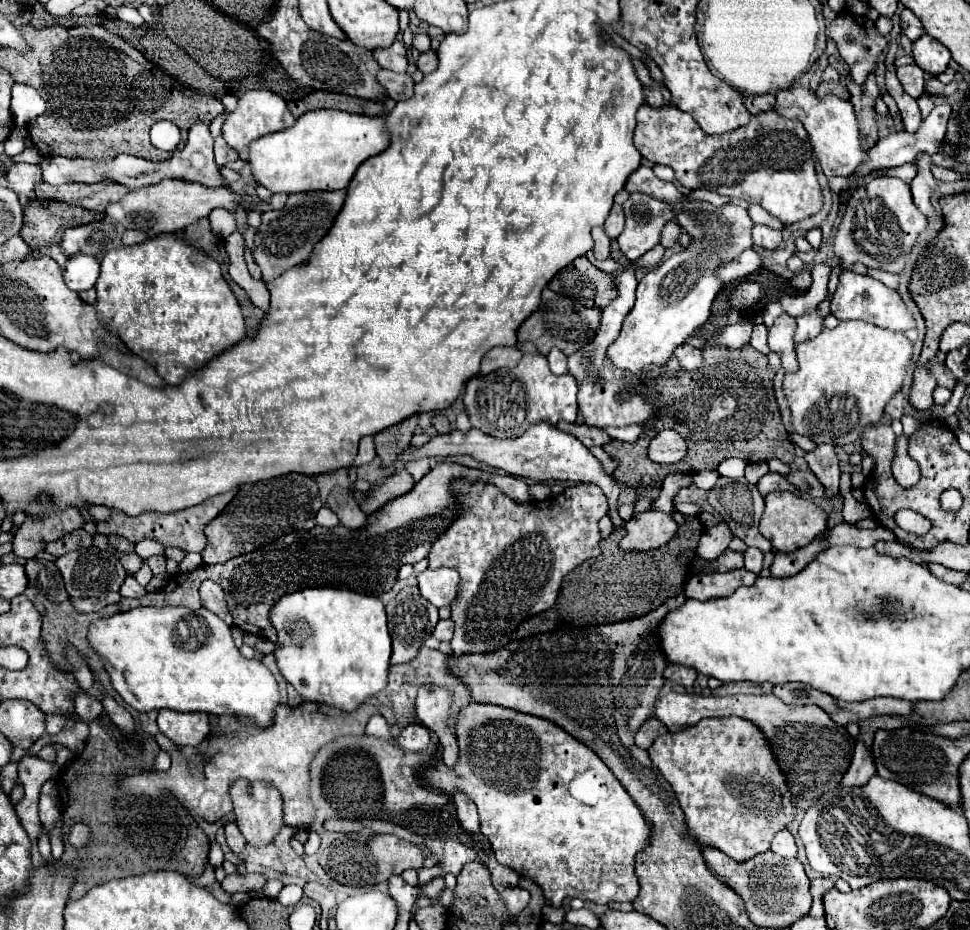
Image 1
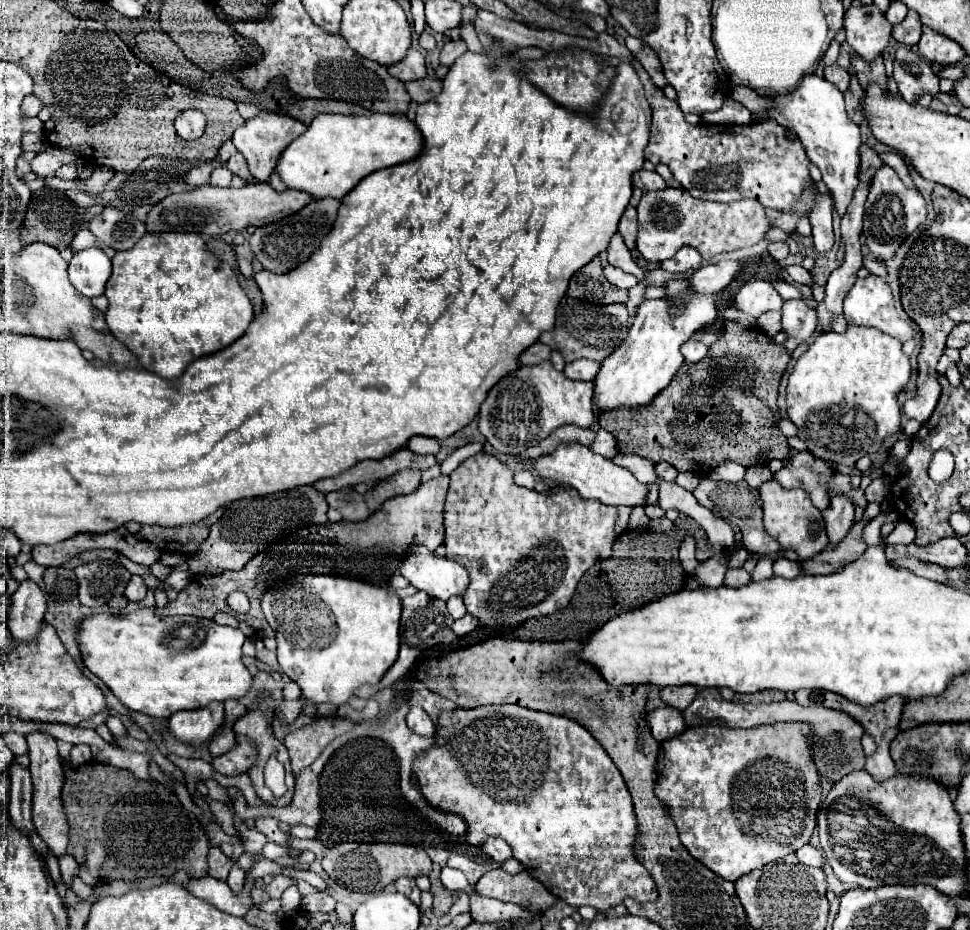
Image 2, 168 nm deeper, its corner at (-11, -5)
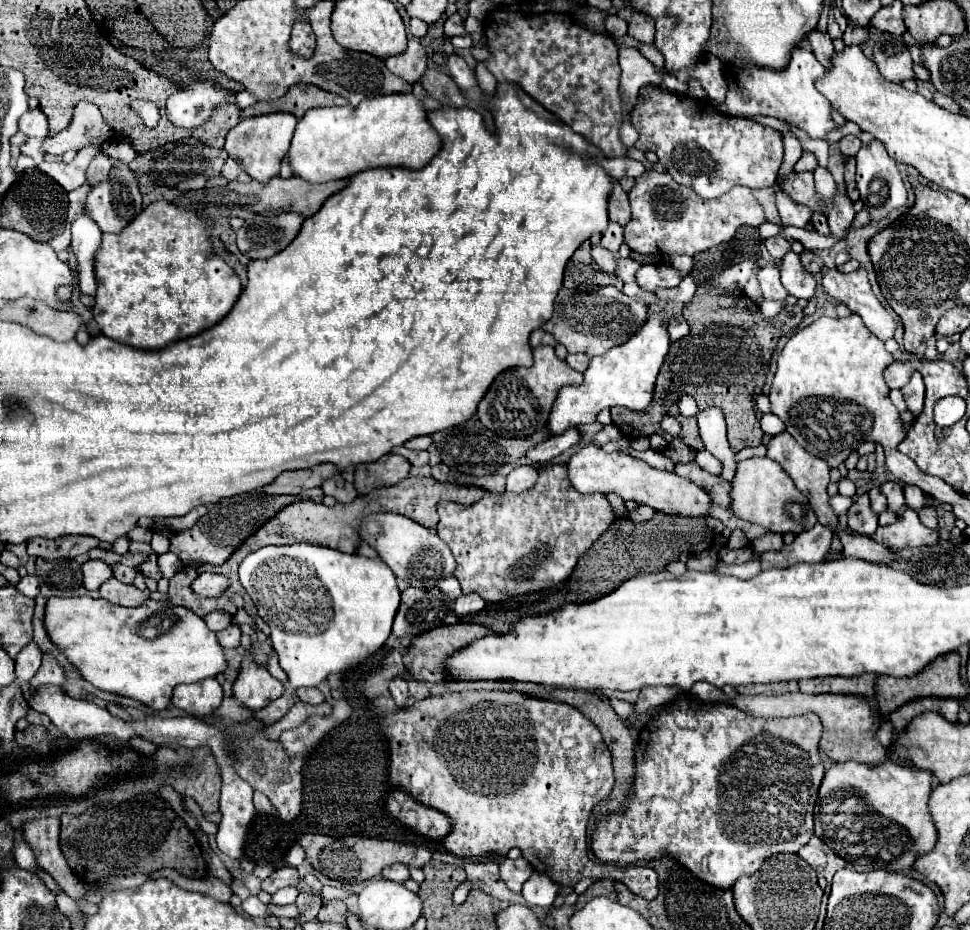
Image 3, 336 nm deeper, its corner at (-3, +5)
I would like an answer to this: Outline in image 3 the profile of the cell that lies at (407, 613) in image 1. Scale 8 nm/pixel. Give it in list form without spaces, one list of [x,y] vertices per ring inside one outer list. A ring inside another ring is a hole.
[[[406,588],[402,592],[402,602],[398,614],[394,618],[394,634],[396,636],[416,636],[422,630],[432,630],[444,624],[456,624],[456,612],[452,610],[454,600],[448,598],[438,588]]]

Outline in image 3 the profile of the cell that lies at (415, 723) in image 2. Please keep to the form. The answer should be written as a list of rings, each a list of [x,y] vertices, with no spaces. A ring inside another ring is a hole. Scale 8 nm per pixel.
[[[396,678],[390,682],[390,694],[396,702],[398,708],[406,708],[406,698],[408,698],[408,682],[404,678]]]

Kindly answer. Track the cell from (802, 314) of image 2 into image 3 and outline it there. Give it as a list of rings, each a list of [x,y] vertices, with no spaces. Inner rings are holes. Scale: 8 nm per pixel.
[[[788,252],[782,260],[780,266],[780,274],[782,274],[782,284],[788,290],[788,294],[796,296],[796,298],[804,298],[810,300],[814,296],[816,290],[816,278],[802,266],[800,256],[794,252]]]

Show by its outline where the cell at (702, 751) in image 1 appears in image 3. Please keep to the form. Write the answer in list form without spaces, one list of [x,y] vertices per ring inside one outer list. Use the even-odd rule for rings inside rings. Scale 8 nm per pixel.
[[[680,694],[672,702],[660,706],[658,714],[648,720],[648,724],[642,728],[638,742],[636,742],[636,774],[632,782],[630,796],[626,798],[624,806],[608,816],[602,816],[596,822],[596,828],[592,832],[592,852],[602,862],[618,862],[618,864],[634,864],[638,860],[656,860],[668,854],[676,862],[680,862],[686,870],[690,870],[696,878],[702,882],[716,886],[720,890],[730,890],[734,882],[740,876],[752,876],[764,860],[768,860],[772,854],[780,852],[798,852],[814,834],[814,804],[818,798],[818,788],[824,776],[822,758],[818,752],[818,742],[822,734],[822,724],[816,714],[804,714],[794,718],[754,718],[746,712],[738,710],[730,704],[710,704],[700,702],[694,694]]]

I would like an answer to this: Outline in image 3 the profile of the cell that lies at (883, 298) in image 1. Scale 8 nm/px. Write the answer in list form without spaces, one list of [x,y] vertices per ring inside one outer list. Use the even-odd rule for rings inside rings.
[[[836,268],[828,270],[822,286],[828,296],[846,304],[854,314],[858,314],[876,338],[890,340],[894,336],[896,322],[876,300],[864,268],[858,268],[852,274],[840,274]]]

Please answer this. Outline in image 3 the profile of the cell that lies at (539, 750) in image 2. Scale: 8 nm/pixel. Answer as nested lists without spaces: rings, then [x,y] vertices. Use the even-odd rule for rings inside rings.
[[[460,690],[460,692],[444,692],[440,696],[430,696],[414,706],[408,706],[404,710],[396,710],[394,714],[386,718],[376,718],[378,726],[384,730],[388,738],[388,748],[390,748],[390,784],[402,788],[408,792],[414,800],[418,800],[424,806],[430,806],[442,814],[446,814],[452,822],[452,830],[446,838],[442,838],[442,846],[446,852],[452,852],[460,858],[474,858],[474,856],[486,856],[486,854],[500,854],[506,856],[510,848],[520,848],[522,856],[532,864],[532,868],[540,874],[550,876],[556,884],[564,886],[564,882],[578,882],[580,878],[610,878],[610,880],[620,880],[626,884],[630,892],[636,896],[642,896],[644,900],[654,900],[658,894],[658,876],[652,868],[642,868],[642,866],[610,866],[610,864],[598,864],[590,862],[586,854],[586,822],[592,812],[592,806],[596,806],[600,800],[612,792],[614,786],[614,774],[612,774],[612,760],[610,760],[610,750],[602,740],[600,730],[574,706],[570,704],[560,704],[552,700],[542,700],[542,698],[532,698],[532,696],[522,696],[520,692],[498,692],[498,690]],[[470,790],[498,790],[494,794],[482,794],[482,792],[470,792]]]

